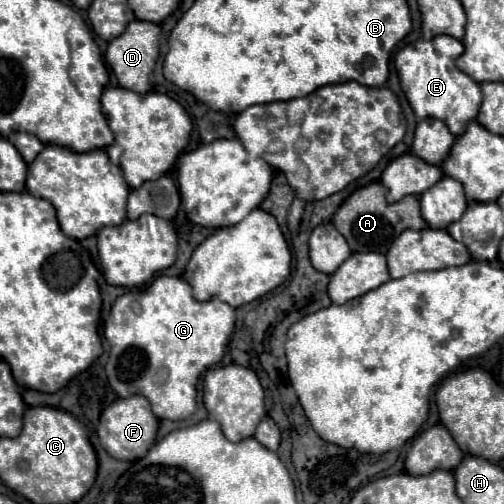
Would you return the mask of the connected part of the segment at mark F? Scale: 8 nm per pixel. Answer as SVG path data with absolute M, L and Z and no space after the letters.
M130 396L130 398L118 398L110 406L102 410L100 426L98 426L98 438L104 450L118 458L118 460L138 460L146 450L154 444L158 432L158 418L150 410L150 402L142 396Z

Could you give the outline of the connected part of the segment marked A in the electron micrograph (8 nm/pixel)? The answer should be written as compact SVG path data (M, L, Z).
M372 182L360 190L356 190L334 214L332 224L346 238L352 252L380 252L386 254L390 244L408 228L422 230L426 226L420 216L420 202L416 196L406 196L400 202L388 204L386 190L380 182Z

